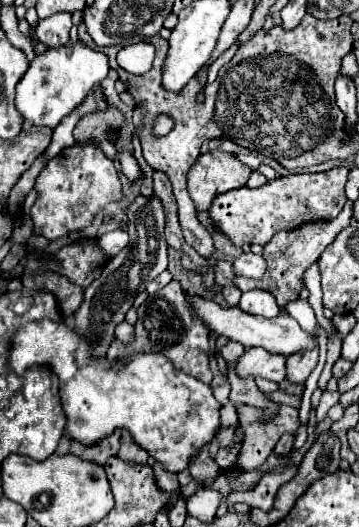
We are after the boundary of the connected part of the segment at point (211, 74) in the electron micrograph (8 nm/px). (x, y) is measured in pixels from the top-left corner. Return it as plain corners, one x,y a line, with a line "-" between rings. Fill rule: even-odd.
235,43
233,47
229,47
229,51
227,51
227,53
223,53
223,55
221,55
221,57
219,57
211,67
209,67
209,71
207,71
207,83
213,83
213,81
215,81
217,71
219,71
227,61
231,61
231,57
233,57
233,55
235,55
235,51
237,51
237,47
239,47
237,43

